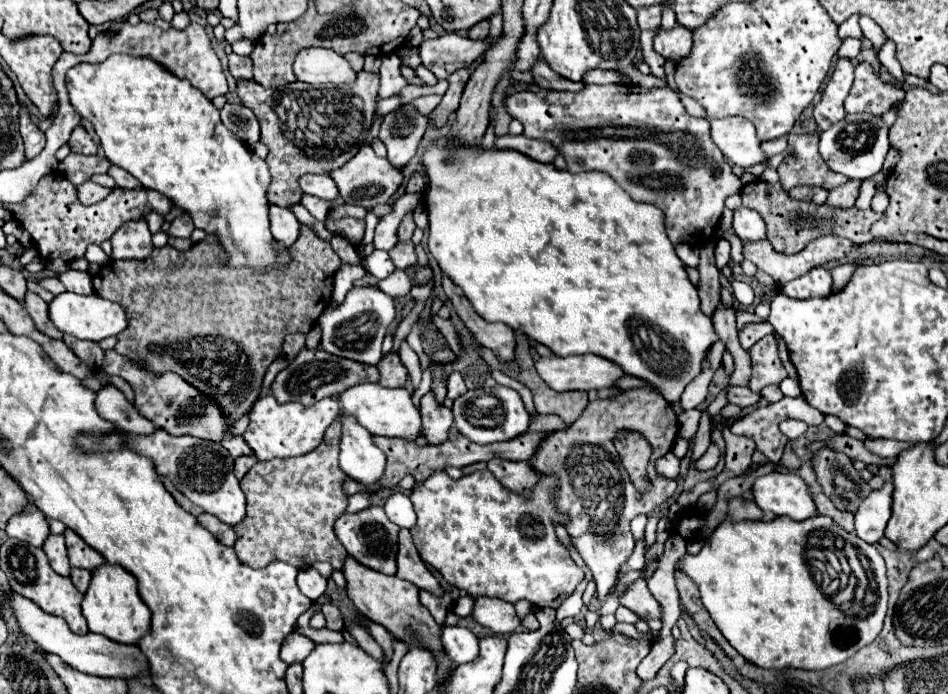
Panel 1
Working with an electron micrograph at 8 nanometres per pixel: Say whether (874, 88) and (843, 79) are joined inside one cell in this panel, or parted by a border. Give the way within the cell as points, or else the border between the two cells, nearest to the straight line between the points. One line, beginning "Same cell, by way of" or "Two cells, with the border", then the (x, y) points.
Two cells, with the border (846, 113), (846, 110), (844, 109), (844, 103), (847, 99), (847, 96), (849, 96), (851, 88), (853, 87), (854, 62)

